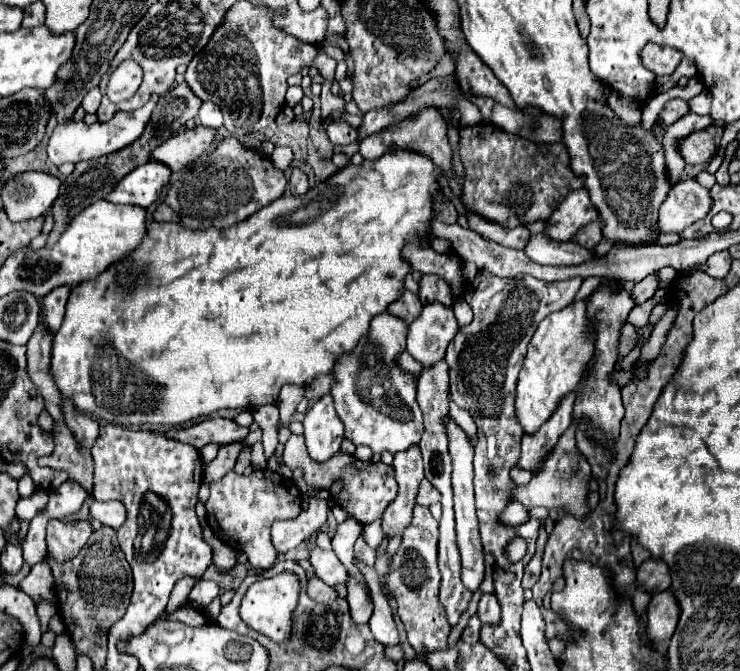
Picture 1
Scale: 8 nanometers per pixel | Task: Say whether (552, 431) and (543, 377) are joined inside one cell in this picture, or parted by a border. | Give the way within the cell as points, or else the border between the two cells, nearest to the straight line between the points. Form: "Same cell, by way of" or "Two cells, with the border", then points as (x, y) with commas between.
Two cells, with the border (533, 435), (541, 429), (541, 426), (545, 425), (545, 422), (549, 421), (549, 418), (552, 418), (555, 410), (560, 406), (561, 400), (566, 396)

